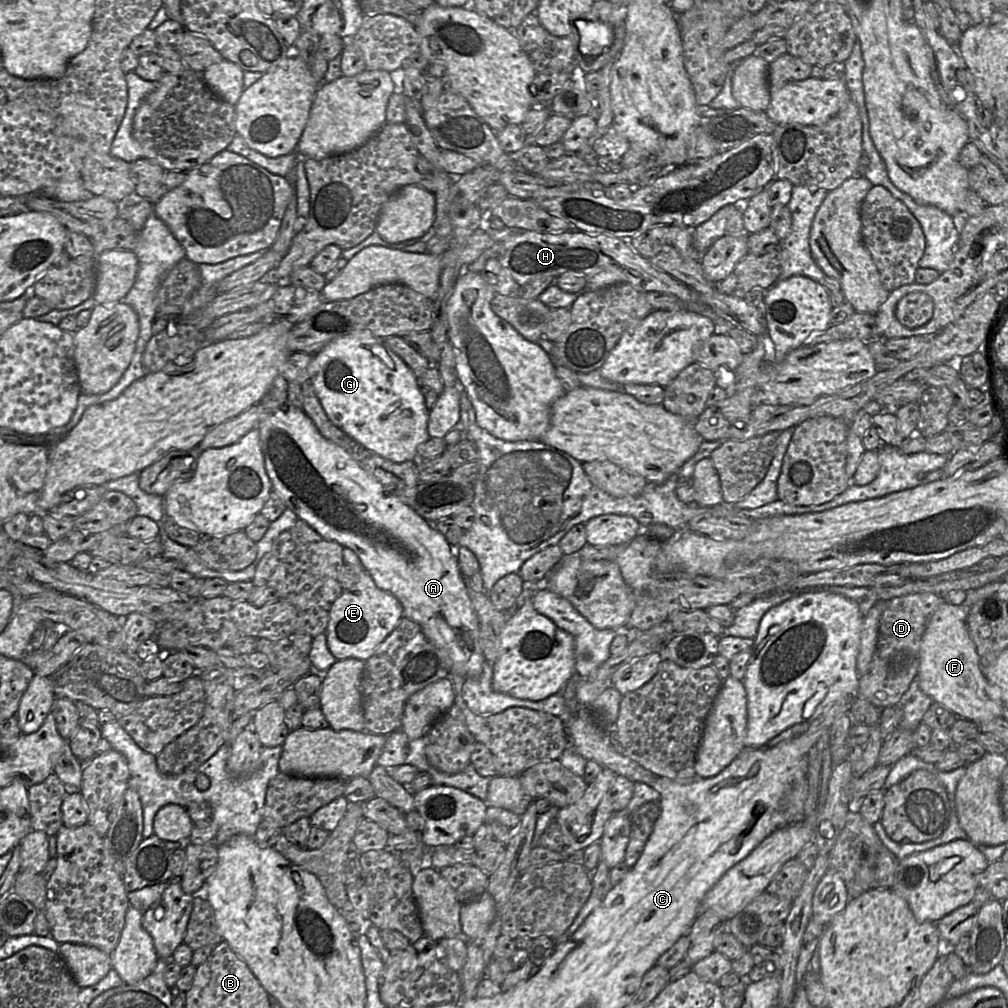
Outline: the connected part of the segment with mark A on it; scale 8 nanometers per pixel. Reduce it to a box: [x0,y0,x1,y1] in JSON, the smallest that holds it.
[257,383,485,678]

